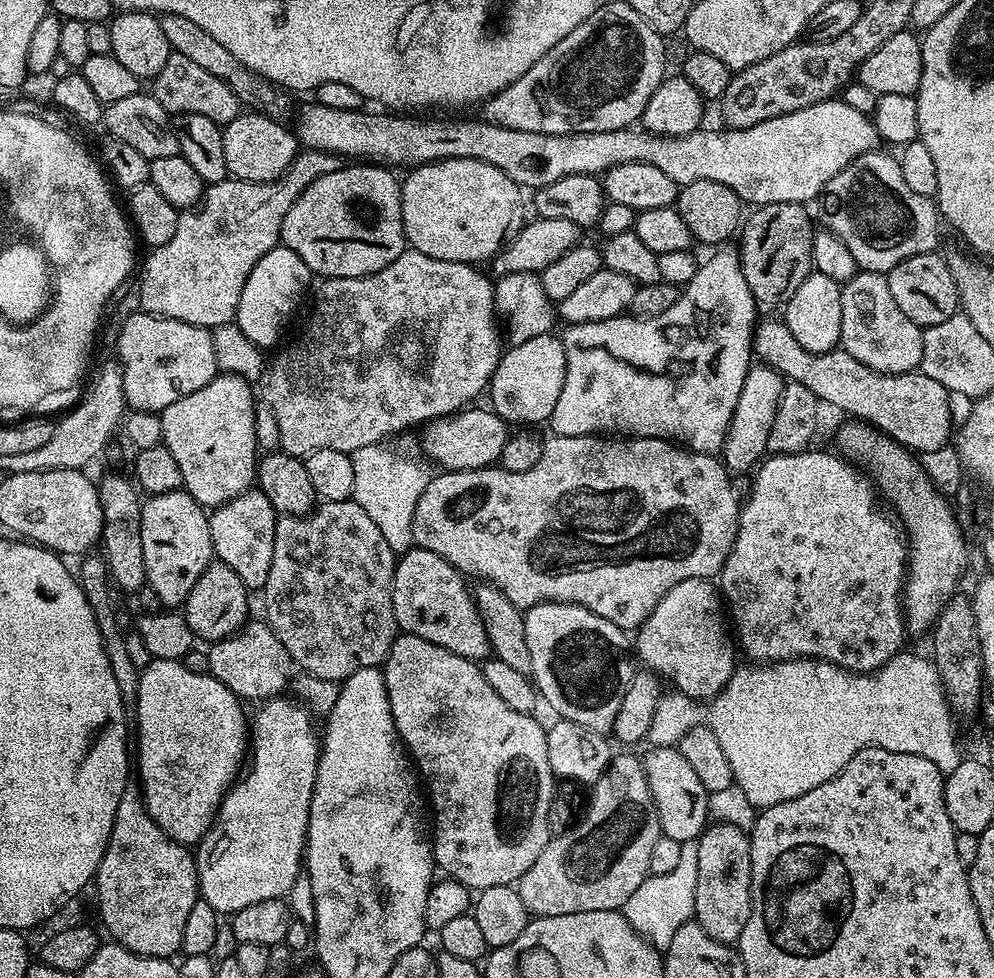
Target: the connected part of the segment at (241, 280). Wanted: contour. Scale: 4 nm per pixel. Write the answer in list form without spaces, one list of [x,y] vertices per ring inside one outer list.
[[[300,150],[297,151],[294,162],[278,180],[250,182],[229,178],[217,184],[207,185],[200,203],[191,210],[180,212],[178,230],[174,230],[174,238],[170,238],[166,246],[158,246],[147,253],[149,256],[144,260],[144,273],[138,276],[141,309],[152,316],[160,316],[163,320],[177,320],[209,330],[233,323],[238,302],[242,298],[242,286],[246,286],[250,270],[258,266],[258,258],[262,258],[262,254],[281,243],[282,222],[290,206],[298,202],[302,190],[306,190],[310,182],[326,175],[327,172],[342,170],[345,166],[346,157],[342,154]]]

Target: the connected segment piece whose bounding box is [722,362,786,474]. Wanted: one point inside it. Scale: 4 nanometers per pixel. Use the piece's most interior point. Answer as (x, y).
(747, 438)

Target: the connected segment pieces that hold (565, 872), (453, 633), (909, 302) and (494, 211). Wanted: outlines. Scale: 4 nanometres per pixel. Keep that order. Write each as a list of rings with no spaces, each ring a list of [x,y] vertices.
[[[631,751],[613,755],[608,770],[596,781],[590,792],[588,812],[568,832],[553,835],[538,862],[522,874],[518,881],[518,891],[526,910],[533,916],[557,916],[558,914],[582,914],[594,910],[623,909],[624,904],[642,886],[650,870],[650,853],[654,851],[654,842],[662,835],[658,810],[650,794],[650,786],[644,777],[644,766],[639,755],[631,756]]]
[[[411,547],[397,559],[392,583],[392,601],[394,602],[394,618],[397,629],[401,633],[418,638],[426,638],[426,642],[434,642],[434,646],[442,646],[454,654],[467,660],[483,661],[489,655],[490,645],[484,619],[476,609],[473,593],[468,592],[465,577],[446,558],[434,554],[425,548]]]
[[[939,251],[927,252],[906,258],[898,262],[886,273],[890,294],[894,294],[894,302],[898,302],[898,310],[910,318],[921,330],[930,326],[938,326],[938,322],[946,322],[946,318],[957,315],[961,311],[958,286],[954,282],[954,274],[950,274],[947,259]]]
[[[433,160],[430,164],[415,165],[409,172],[412,173],[403,177],[400,186],[404,239],[415,251],[430,258],[473,266],[479,265],[479,260],[491,261],[526,223],[525,193],[520,185],[485,160]]]

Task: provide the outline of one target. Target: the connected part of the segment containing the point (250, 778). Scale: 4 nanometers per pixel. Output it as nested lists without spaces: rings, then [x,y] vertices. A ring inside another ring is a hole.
[[[273,698],[263,701],[256,712],[256,720],[250,724],[250,760],[252,765],[248,768],[248,773],[244,777],[241,775],[229,787],[224,801],[220,803],[220,809],[216,811],[216,819],[212,822],[212,827],[208,833],[201,838],[200,843],[195,845],[194,859],[196,862],[196,877],[200,887],[199,899],[206,901],[210,906],[214,906],[217,914],[233,914],[240,910],[253,906],[254,903],[266,902],[267,900],[278,900],[287,897],[288,891],[294,884],[294,880],[302,875],[302,865],[305,863],[304,850],[308,842],[308,819],[310,818],[310,802],[312,801],[312,791],[316,781],[316,763],[320,761],[321,741],[318,739],[318,732],[312,729],[313,713],[309,711],[303,703],[295,699],[284,700],[285,698]]]

